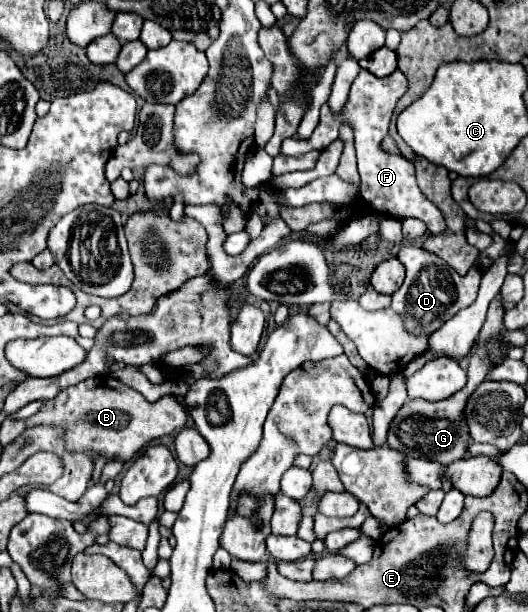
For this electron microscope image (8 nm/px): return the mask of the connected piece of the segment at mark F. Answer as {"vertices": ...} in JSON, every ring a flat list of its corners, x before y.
{"vertices":[[362,69,352,83,348,101,342,107,342,111,332,113,328,102,324,103,320,109,320,123,318,123,316,131,312,133,312,137,308,141,284,141,280,147,280,153,288,155,288,157,302,157,304,153,308,153,312,149,322,151,332,141,338,139,338,131,340,131,342,123,348,123,354,131,358,171,360,171,360,179,362,179,362,187,360,187,362,201,368,207,372,207,372,211,378,215,390,215,396,219,400,219,400,217,402,219,406,219,406,217,422,219,428,225,428,231,432,235,440,235,446,231,446,221,444,221,440,209,428,197,424,197,424,193,416,185,414,165,410,161,406,161,402,155,388,155,380,149,380,141,388,135,392,111,394,111,398,99,404,95,406,87,408,87,408,79,402,71,394,71,392,75,380,79,380,77,374,77,370,71]]}

